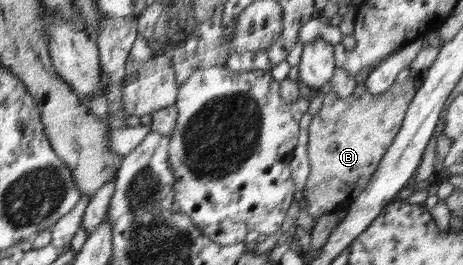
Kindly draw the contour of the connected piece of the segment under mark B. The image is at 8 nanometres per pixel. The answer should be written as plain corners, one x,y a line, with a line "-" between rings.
404,75
395,82
384,94
370,94
365,91
362,95
353,95
348,98
338,98
332,90
321,97
320,111
312,117
309,128
308,154
310,172
303,188
303,206
310,216
315,219
322,214
328,214
336,208
344,208
358,197
369,184
370,176
374,174
378,162
384,160
389,146
396,140
405,120
405,114
416,96
418,84
416,78

